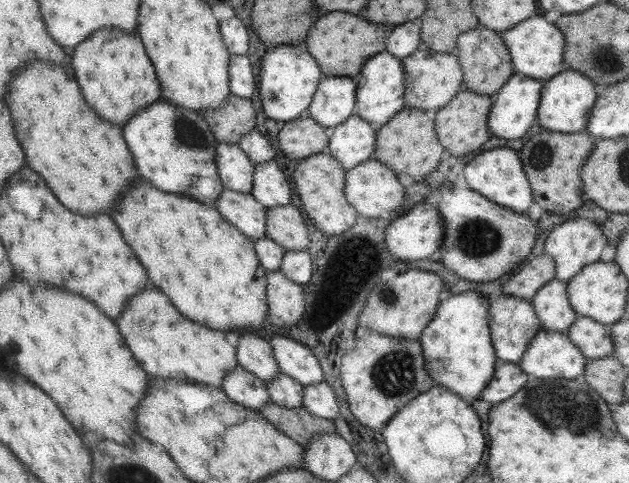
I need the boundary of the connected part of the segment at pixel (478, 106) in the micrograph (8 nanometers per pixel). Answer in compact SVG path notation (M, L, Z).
M462 89L451 98L451 101L443 109L437 111L437 115L435 115L437 139L453 157L471 153L473 149L477 149L491 137L487 131L487 113L491 109L491 99L492 97L483 97L483 95Z

